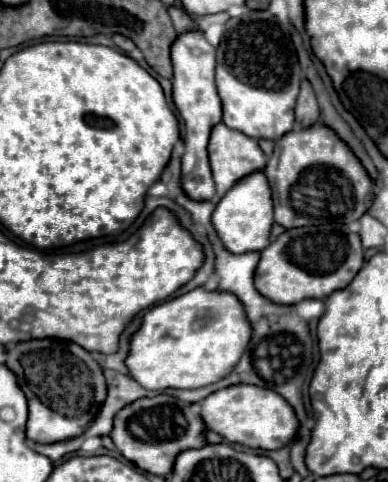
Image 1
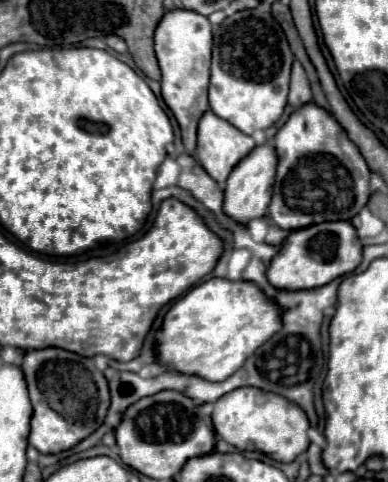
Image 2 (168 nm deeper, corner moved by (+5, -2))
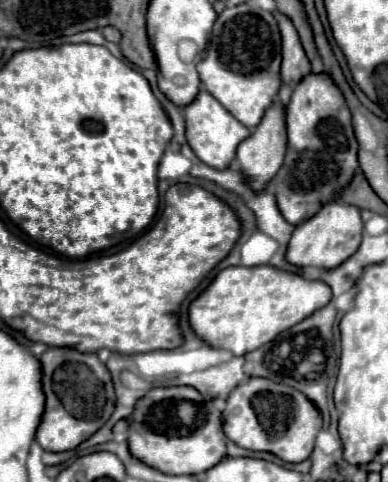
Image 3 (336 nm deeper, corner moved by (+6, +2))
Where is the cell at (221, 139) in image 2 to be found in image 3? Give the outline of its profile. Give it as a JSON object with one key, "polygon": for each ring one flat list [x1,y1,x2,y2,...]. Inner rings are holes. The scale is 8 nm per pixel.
{"polygon":[[200,89,196,99,184,107,184,119,186,119,186,141,194,149,194,153,210,167,224,169,230,165,230,161,236,157,236,147,240,141,244,141,250,131,234,117,230,115,222,103,212,97,206,89]]}

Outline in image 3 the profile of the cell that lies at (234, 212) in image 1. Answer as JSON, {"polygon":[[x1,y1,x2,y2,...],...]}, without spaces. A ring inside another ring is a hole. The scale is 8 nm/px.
{"polygon":[[272,103,266,109,256,131,252,131,252,135,238,145,238,153,236,153,236,159,240,161,240,169,248,177,254,191,264,189,268,181,278,173,284,161,284,153,286,153,286,111,280,103]]}

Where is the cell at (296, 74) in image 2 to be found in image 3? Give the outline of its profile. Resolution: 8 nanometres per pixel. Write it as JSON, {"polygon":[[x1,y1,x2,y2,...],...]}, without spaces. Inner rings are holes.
{"polygon":[[274,11,274,17,278,17,278,27,282,33,282,81,298,83,310,73,310,61,302,49,298,31,294,29,290,17,278,11]]}

